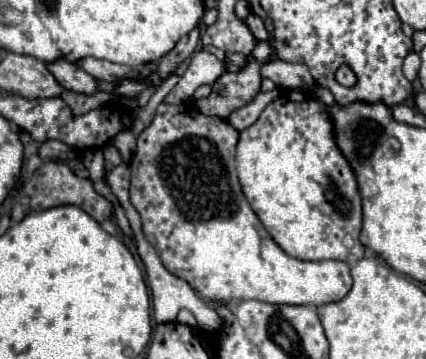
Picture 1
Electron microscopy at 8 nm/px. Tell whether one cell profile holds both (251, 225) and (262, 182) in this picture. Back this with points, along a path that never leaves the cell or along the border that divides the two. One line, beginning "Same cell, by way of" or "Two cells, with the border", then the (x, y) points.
Two cells, with the border (240, 133), (236, 147), (235, 164), (243, 194), (245, 194), (245, 198), (249, 201), (253, 212), (261, 220), (271, 238), (289, 256), (295, 258)

